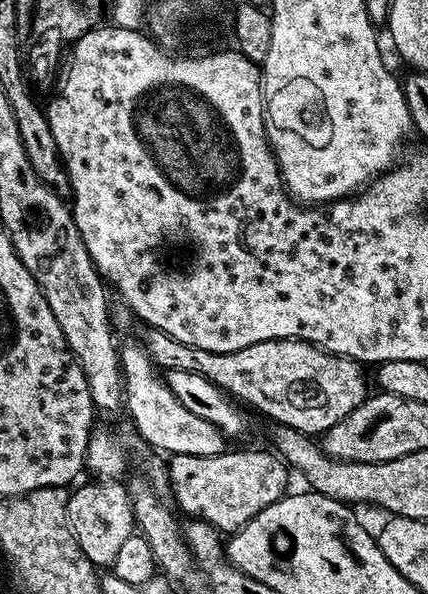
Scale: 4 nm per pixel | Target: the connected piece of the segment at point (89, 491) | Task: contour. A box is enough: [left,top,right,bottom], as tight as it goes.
[68,479,136,567]

